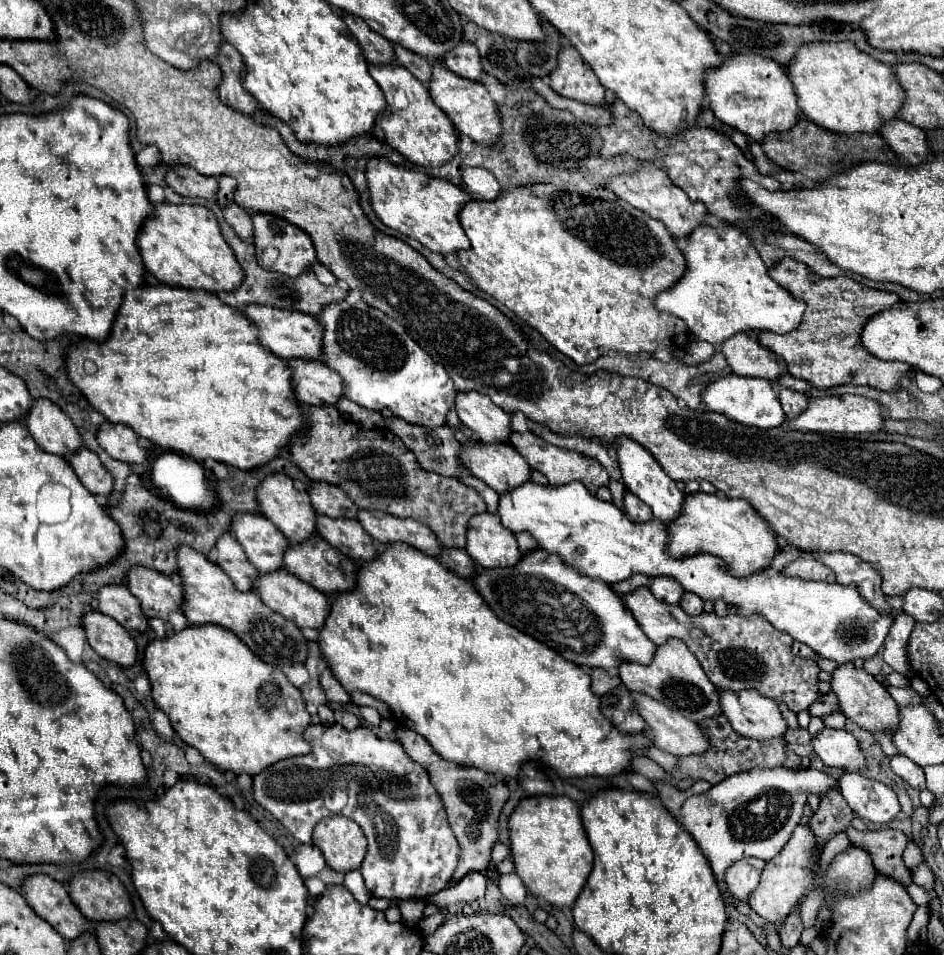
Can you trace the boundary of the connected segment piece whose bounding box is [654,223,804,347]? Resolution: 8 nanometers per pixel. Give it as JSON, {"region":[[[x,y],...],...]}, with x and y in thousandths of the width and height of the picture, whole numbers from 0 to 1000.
{"region":[[[742,236],[720,252],[727,271],[725,290],[695,311],[699,326],[720,332],[733,351],[754,361],[765,361],[782,347],[839,347],[852,328],[852,315],[841,313],[833,303],[814,290],[792,248],[775,236]]]}

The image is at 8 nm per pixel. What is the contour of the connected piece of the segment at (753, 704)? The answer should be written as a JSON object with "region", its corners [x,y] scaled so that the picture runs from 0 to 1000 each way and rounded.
{"region":[[[758,721],[763,732],[765,749],[773,755],[773,759],[788,772],[809,774],[809,772],[828,772],[835,763],[833,755],[828,753],[824,738],[790,721],[786,726],[773,726],[769,721]]]}

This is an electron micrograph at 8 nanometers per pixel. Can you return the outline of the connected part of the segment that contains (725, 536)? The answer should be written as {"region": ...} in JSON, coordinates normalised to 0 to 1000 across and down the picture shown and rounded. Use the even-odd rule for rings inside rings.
{"region":[[[733,516],[722,525],[720,539],[706,548],[706,579],[710,583],[733,583],[735,579],[752,579],[767,587],[769,598],[780,604],[792,604],[811,596],[824,579],[822,560],[809,543],[786,523],[763,523],[750,516]]]}

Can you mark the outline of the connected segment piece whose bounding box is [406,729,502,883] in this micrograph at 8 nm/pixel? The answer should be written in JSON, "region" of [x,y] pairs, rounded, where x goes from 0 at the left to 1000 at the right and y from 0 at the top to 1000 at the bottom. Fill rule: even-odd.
{"region":[[[430,763],[430,788],[453,807],[456,820],[464,828],[475,851],[475,862],[487,883],[489,889],[487,904],[479,923],[485,925],[500,912],[513,912],[521,902],[519,899],[521,885],[528,881],[528,853],[532,847],[532,816],[515,807],[508,807],[504,803],[483,801],[464,793],[456,782],[456,778],[447,770],[434,763]]]}

